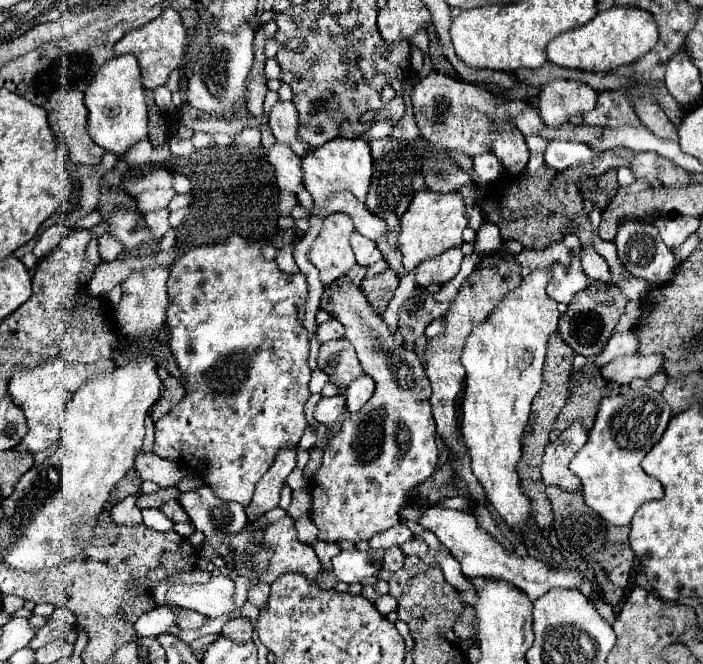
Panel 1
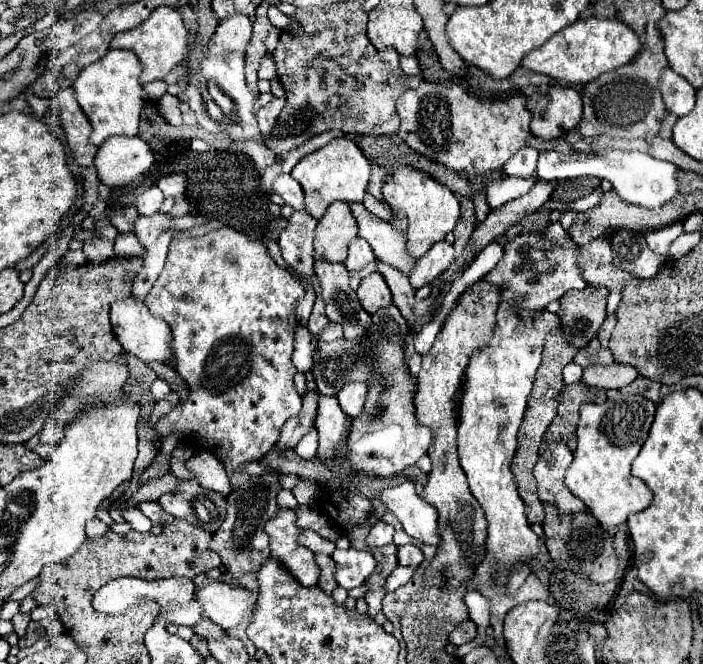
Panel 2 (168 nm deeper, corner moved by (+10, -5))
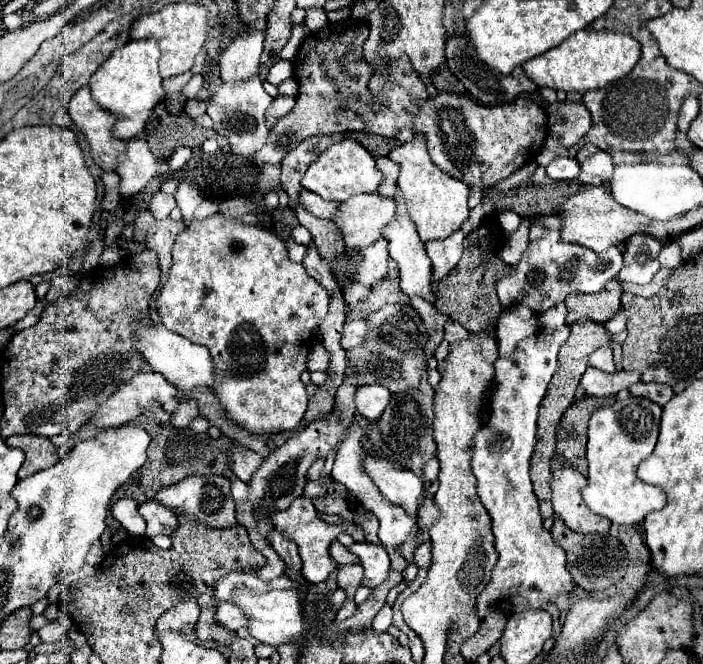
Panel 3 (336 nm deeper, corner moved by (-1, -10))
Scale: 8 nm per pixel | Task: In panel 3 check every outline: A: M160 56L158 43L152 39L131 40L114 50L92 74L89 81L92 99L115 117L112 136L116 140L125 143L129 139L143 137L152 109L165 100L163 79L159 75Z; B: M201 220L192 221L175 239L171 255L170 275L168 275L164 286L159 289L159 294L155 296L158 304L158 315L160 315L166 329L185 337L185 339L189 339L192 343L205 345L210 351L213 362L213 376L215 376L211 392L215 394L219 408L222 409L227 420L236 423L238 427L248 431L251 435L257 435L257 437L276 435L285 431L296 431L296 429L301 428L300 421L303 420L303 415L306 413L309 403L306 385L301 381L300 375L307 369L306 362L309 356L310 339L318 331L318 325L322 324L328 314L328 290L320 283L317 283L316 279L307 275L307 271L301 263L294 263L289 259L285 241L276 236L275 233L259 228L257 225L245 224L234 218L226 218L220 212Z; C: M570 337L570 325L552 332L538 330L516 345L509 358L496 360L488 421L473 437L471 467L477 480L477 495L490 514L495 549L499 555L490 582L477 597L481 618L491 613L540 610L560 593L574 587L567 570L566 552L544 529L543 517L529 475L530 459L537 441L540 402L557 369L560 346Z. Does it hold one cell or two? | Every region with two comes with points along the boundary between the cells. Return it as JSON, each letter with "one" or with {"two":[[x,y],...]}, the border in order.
{"A":"one","B":"one","C":"one"}

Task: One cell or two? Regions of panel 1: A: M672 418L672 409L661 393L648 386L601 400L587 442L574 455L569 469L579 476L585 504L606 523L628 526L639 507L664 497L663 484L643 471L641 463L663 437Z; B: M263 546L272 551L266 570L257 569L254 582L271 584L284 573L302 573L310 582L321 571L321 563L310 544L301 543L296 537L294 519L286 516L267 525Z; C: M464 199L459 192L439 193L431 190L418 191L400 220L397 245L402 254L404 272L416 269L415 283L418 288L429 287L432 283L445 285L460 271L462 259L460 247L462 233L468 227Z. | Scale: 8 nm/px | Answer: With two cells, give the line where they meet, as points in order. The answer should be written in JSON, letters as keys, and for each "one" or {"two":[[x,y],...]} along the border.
{"A":"one","B":"one","C":{"two":[[459,248],[451,247],[437,256],[425,258],[415,268]]}}

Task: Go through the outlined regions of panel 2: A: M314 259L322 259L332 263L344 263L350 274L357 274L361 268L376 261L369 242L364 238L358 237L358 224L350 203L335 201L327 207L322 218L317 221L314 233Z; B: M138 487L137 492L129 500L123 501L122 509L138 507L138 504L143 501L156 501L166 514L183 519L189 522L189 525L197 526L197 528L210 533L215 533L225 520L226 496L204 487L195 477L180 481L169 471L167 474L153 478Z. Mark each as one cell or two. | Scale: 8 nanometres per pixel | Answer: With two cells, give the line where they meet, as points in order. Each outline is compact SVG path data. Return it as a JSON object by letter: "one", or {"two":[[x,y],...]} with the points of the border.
{"A":{"two":[[357,237],[348,244],[344,263]]},"B":{"two":[[180,481],[173,489],[166,491],[155,500]]}}

